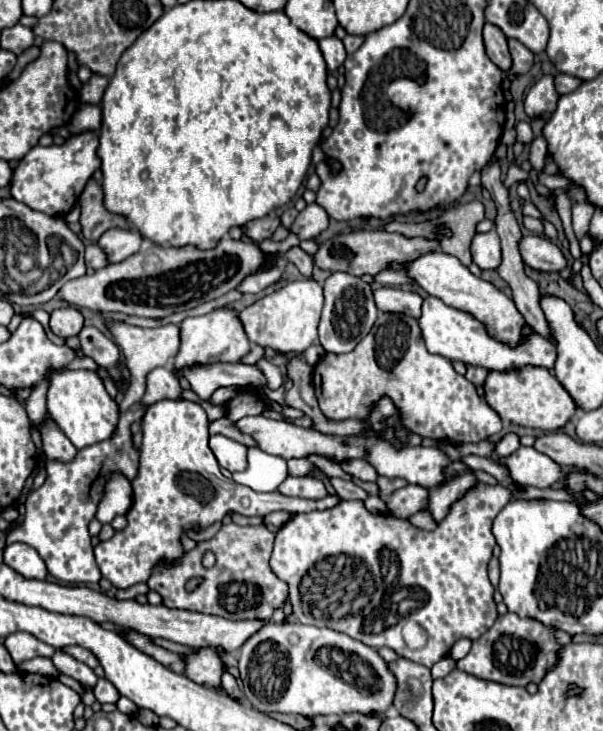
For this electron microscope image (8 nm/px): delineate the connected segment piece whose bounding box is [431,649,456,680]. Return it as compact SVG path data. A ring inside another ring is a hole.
M451 649L448 656L446 656L446 658L442 658L440 662L437 662L431 668L431 675L434 680L438 678L443 678L456 667L456 662L452 659L450 653L451 653Z

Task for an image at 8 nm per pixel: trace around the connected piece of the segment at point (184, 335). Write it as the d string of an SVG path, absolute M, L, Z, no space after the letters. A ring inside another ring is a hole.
M218 308L204 316L190 316L180 322L180 350L174 358L174 368L192 366L198 362L238 362L248 354L250 342L240 324L238 312L232 308Z

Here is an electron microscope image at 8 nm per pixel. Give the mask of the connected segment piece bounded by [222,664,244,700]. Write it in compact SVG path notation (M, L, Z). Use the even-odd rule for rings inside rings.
M224 664L224 676L222 676L222 688L232 696L232 698L236 698L236 700L244 700L244 696L242 696L242 692L240 692L240 688L238 688L238 684L236 684L236 678L226 670L228 666Z

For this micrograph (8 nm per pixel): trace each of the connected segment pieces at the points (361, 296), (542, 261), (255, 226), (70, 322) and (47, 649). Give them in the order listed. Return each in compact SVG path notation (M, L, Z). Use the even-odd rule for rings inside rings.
M334 272L324 282L324 298L326 300L324 300L322 320L318 326L320 344L324 346L326 352L334 352L334 354L350 352L370 332L376 320L378 310L374 304L372 286L348 272Z
M526 236L520 240L522 260L540 272L562 272L568 268L568 260L562 250L540 236Z
M268 214L268 216L264 216L264 218L250 220L250 222L244 226L244 234L246 234L248 238L252 238L254 242L260 242L260 240L270 238L278 226L280 226L280 216L278 216L278 214Z
M60 308L50 314L50 330L56 336L70 338L76 336L84 328L84 318L76 308Z
M14 632L6 638L4 646L8 648L12 660L16 664L24 662L24 660L30 660L30 658L36 658L36 656L52 656L54 654L54 648L36 640L36 636L28 634L28 632Z

